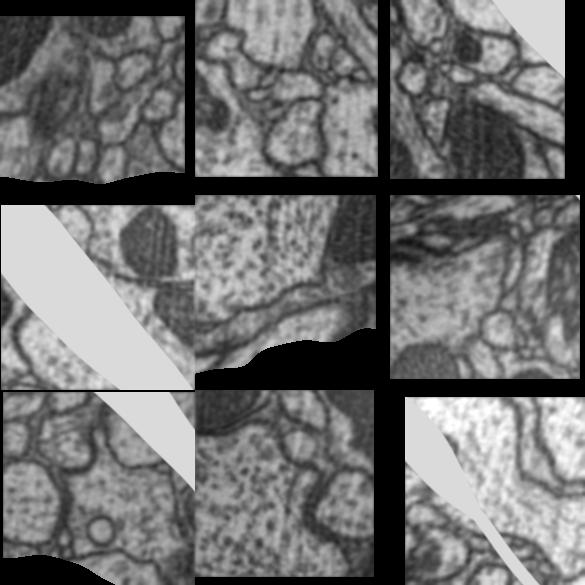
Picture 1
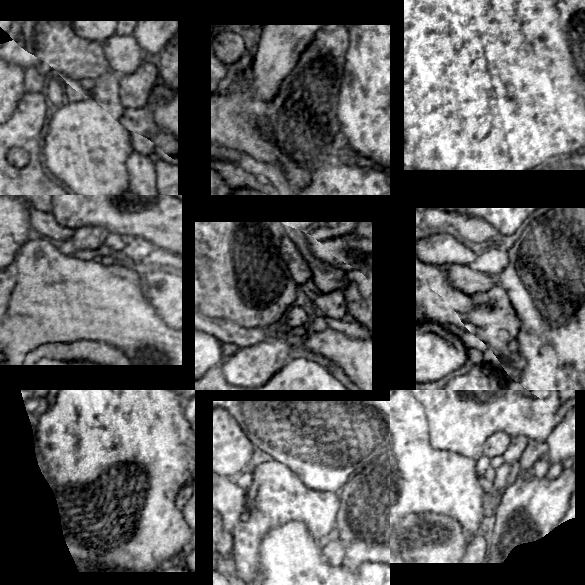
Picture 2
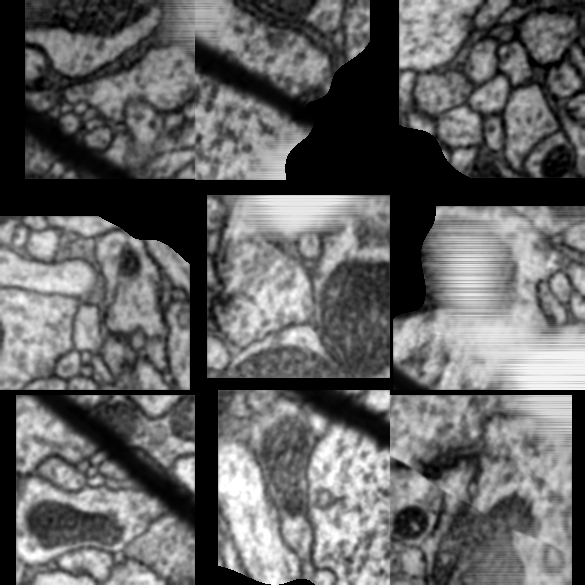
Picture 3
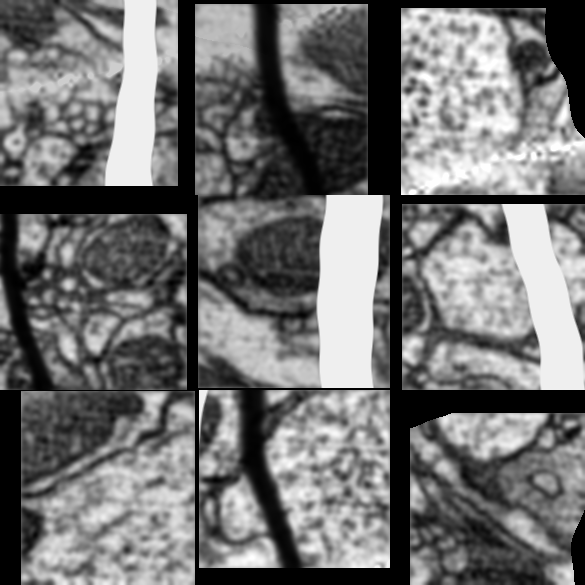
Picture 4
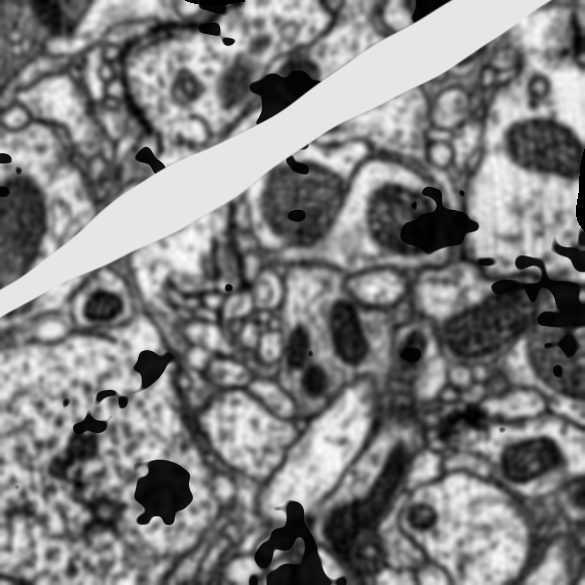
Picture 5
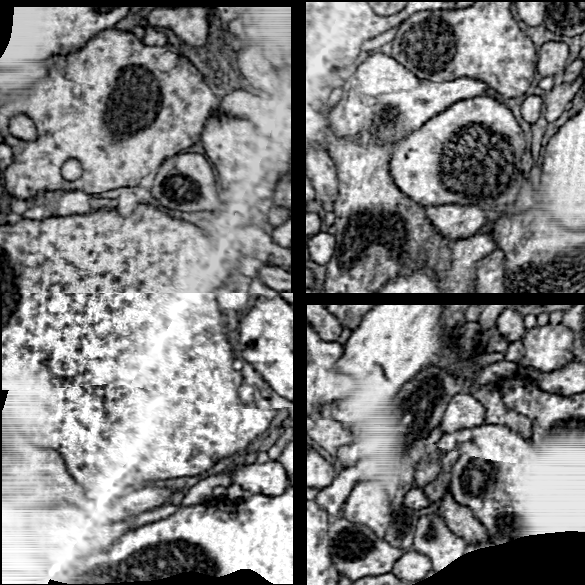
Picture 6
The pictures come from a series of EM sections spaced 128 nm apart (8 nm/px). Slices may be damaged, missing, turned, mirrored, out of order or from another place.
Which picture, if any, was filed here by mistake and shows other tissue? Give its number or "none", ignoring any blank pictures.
4

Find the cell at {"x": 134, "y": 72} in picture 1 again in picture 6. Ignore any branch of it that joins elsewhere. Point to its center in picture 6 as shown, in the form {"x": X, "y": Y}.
{"x": 463, "y": 411}

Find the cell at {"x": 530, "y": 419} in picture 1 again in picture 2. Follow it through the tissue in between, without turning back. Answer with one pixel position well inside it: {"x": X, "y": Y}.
{"x": 82, "y": 350}

